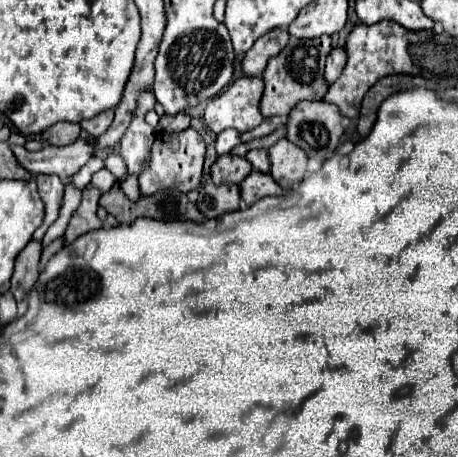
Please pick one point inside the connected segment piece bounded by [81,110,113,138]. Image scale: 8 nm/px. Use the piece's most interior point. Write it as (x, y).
(96, 126)

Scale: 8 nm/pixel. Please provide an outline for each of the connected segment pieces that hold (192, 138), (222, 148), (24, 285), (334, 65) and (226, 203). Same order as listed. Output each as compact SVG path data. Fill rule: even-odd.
M187 128L179 134L157 134L153 150L151 150L151 164L139 176L139 188L143 196L153 196L163 188L177 188L181 192L191 192L201 184L201 170L205 160L205 142L199 132Z
M225 130L225 132L217 134L215 148L217 148L219 154L227 154L237 144L241 144L241 132L237 132L237 130Z
M31 240L15 260L15 272L11 276L11 292L17 302L23 302L39 278L39 258L41 258L41 244Z
M333 48L329 58L327 58L327 64L325 64L325 82L333 84L341 76L343 66L345 66L345 50Z
M205 184L199 190L197 208L205 218L219 218L227 212L235 212L239 208L239 186L237 184Z

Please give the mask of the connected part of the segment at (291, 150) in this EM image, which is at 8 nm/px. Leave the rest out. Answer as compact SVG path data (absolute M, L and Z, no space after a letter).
M281 138L275 146L269 148L269 158L271 158L271 176L285 192L305 178L307 156L287 138Z

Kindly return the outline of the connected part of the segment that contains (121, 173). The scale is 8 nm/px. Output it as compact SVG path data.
M111 152L111 154L107 156L107 160L105 160L105 166L109 168L109 172L115 172L115 176L117 176L119 180L125 178L125 164L123 164L119 152Z

